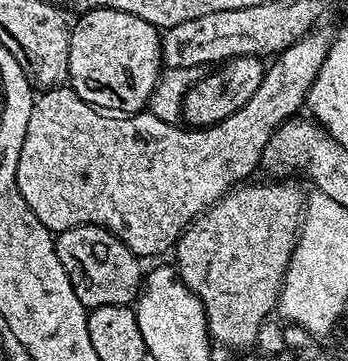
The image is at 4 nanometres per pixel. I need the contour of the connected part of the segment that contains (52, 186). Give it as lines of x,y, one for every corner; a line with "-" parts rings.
315,29
300,37
290,48
286,48
277,54
276,58
271,62
275,62
271,67
269,64
265,68
260,81
260,89
256,89
256,93
252,93
252,97
248,97
248,101
241,109
236,113
232,113
232,117
224,117
224,121
205,129
187,129
178,123
162,121
159,117
149,113
126,113
119,117
114,113
100,111
97,107
93,107
91,103
85,103
76,92
66,85
43,90
34,100
32,117
28,117
28,133
24,133
24,145
20,149
20,161
16,165
16,185
20,189
28,209
32,209
32,213
36,213
36,217
40,217
42,224
51,233
61,233
73,227
102,227
105,231
111,231
136,256
145,257
145,255
164,254
169,247
171,250
177,244
178,238
185,233
187,227
203,211
213,207
235,185
249,180
251,178
249,175
254,170
259,170
262,154
268,145
268,141
274,136
275,129
281,127
283,123
287,122
291,117
297,116
303,110
304,104
307,102
310,86
313,85
320,67
324,63
331,40
331,32
328,33
322,31
322,29

